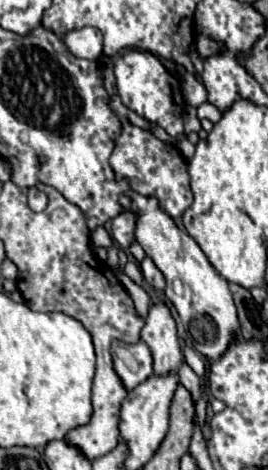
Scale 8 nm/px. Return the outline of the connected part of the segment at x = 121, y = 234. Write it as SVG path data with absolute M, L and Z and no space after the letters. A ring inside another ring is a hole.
M123 212L117 218L113 218L113 240L121 248L129 248L129 244L135 240L133 238L133 226L135 226L135 216L131 212Z

